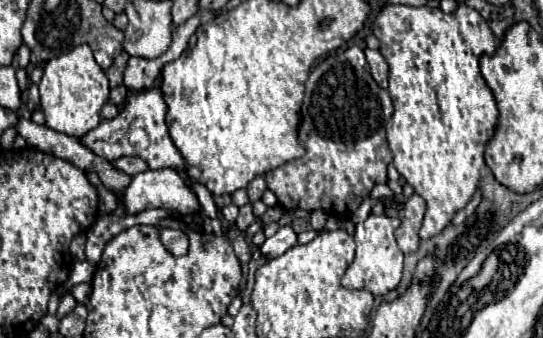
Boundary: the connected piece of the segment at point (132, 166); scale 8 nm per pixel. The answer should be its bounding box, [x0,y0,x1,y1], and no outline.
[110,156,148,176]

